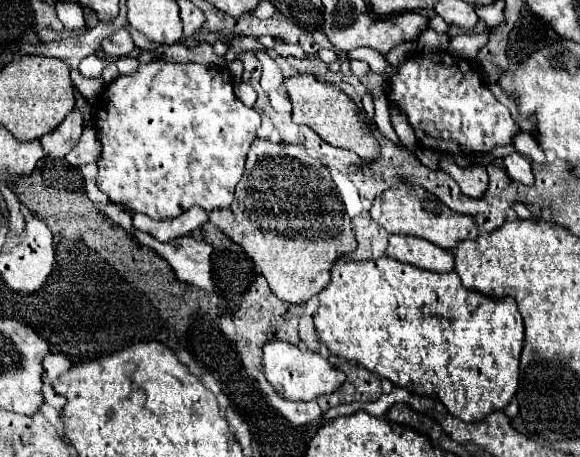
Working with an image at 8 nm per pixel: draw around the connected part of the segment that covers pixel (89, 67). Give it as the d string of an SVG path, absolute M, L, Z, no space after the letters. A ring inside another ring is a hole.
M87 56L87 58L83 58L81 64L79 64L79 72L81 72L81 76L85 76L85 78L99 78L99 76L101 76L101 70L103 70L103 66L105 66L107 62L109 62L109 60L99 58L99 56Z

